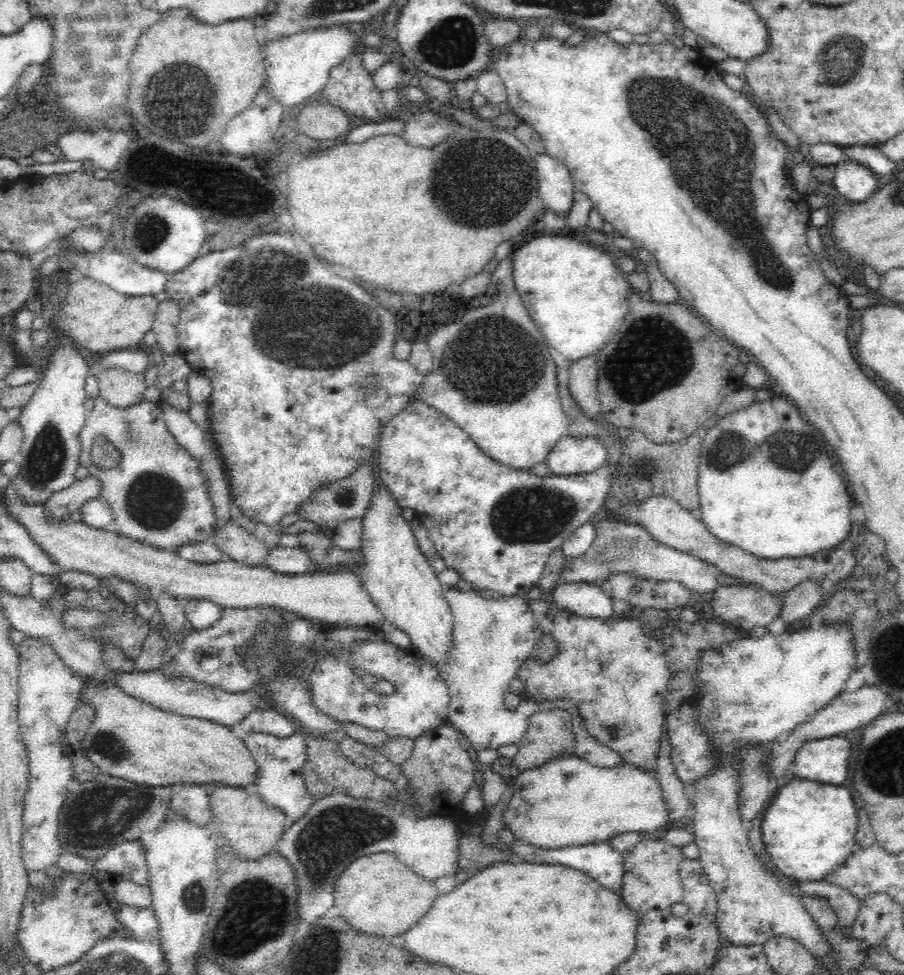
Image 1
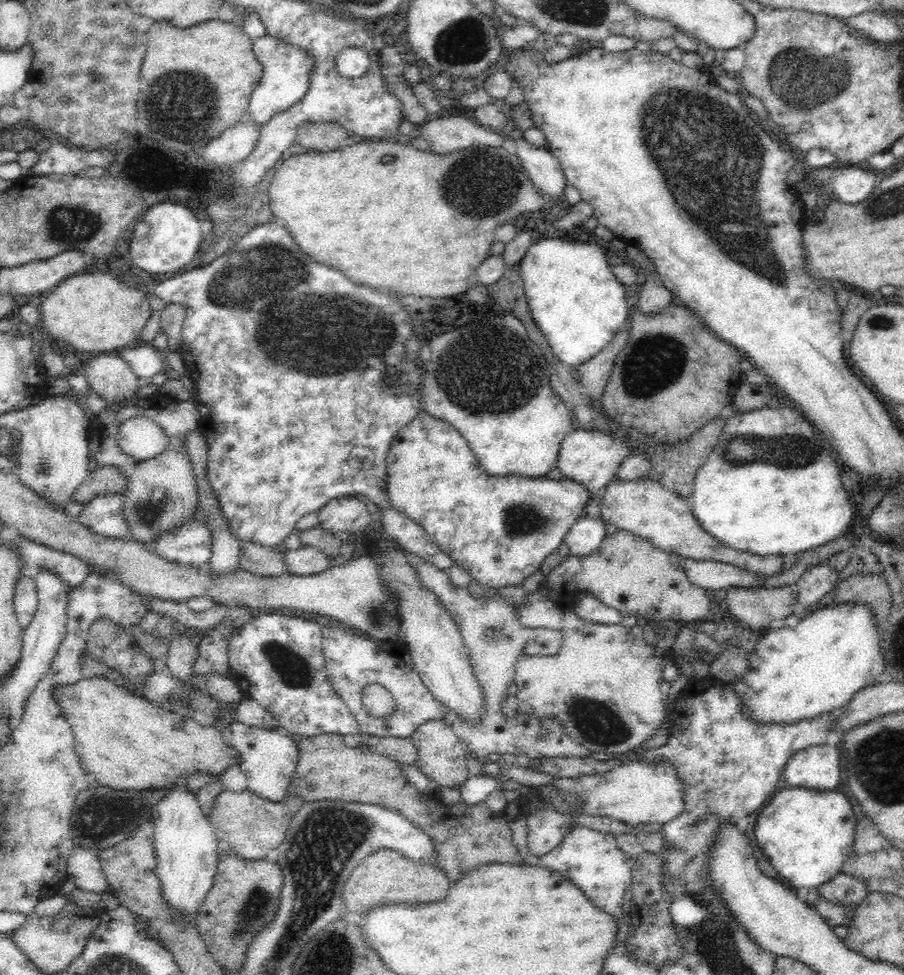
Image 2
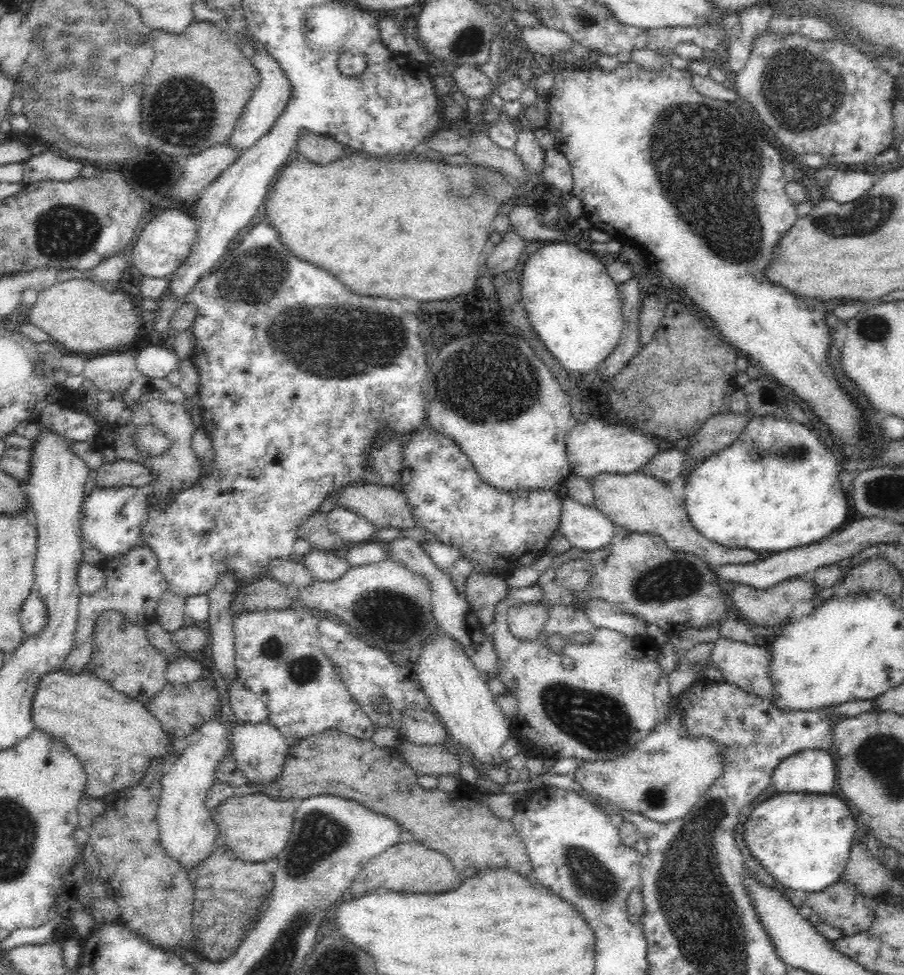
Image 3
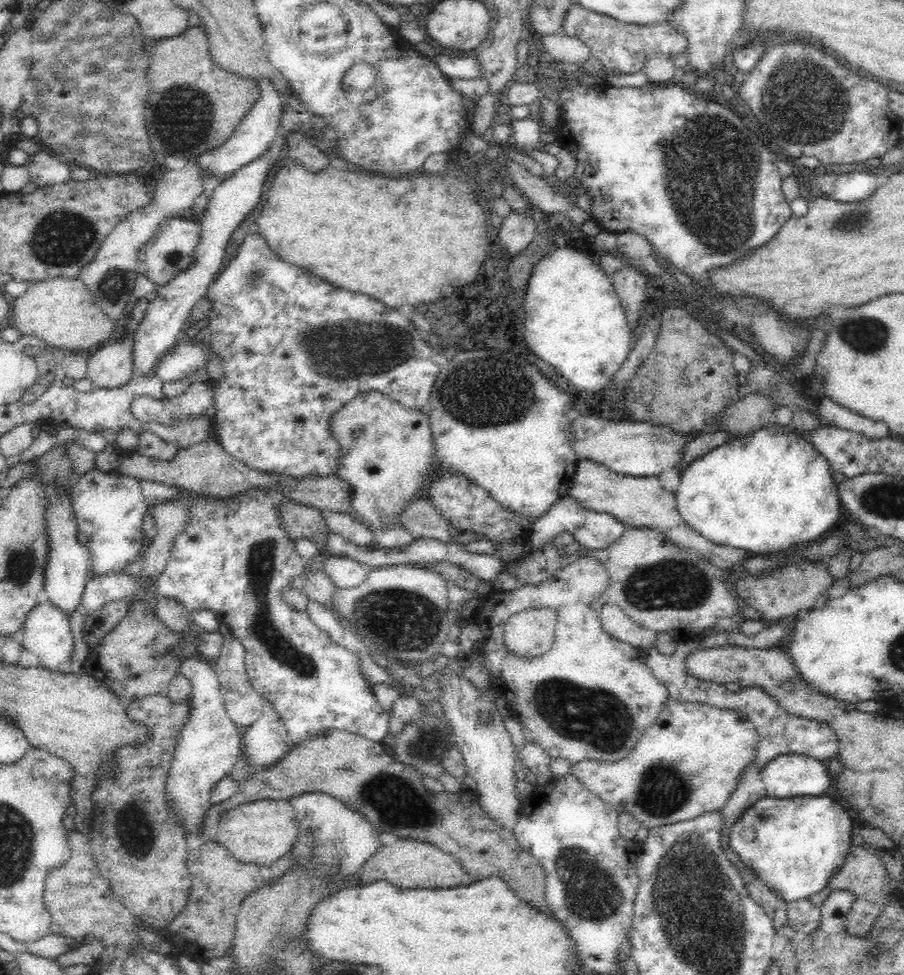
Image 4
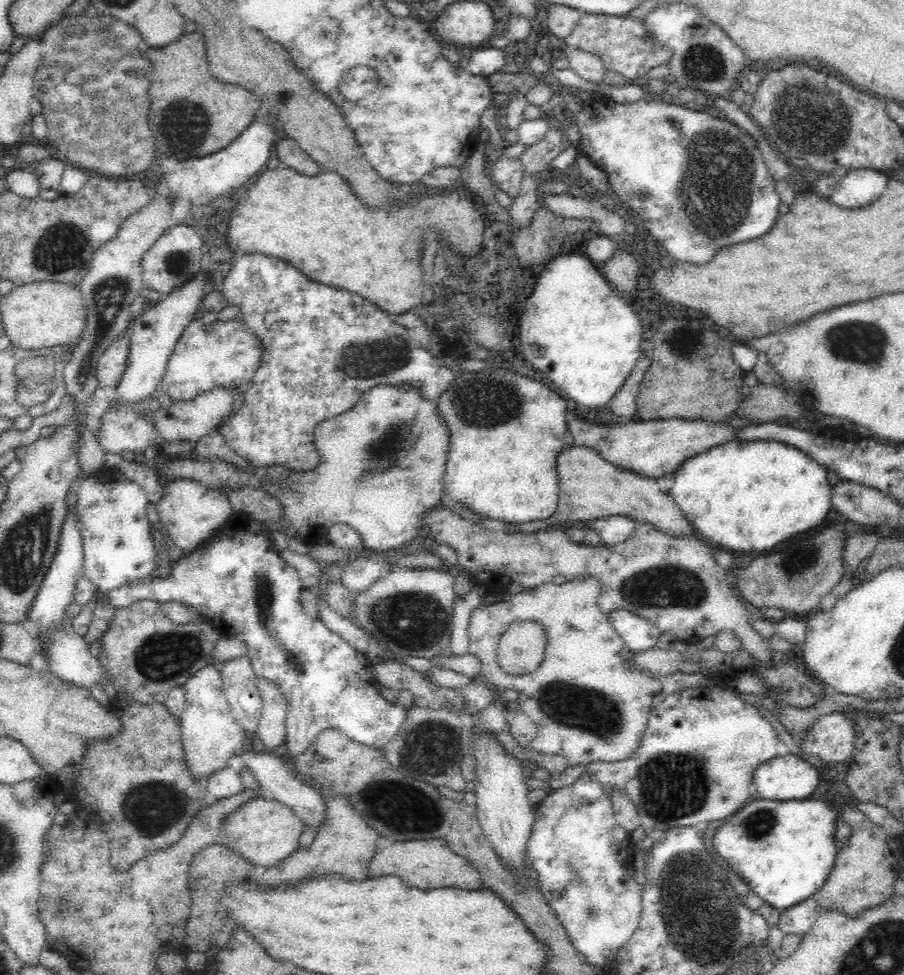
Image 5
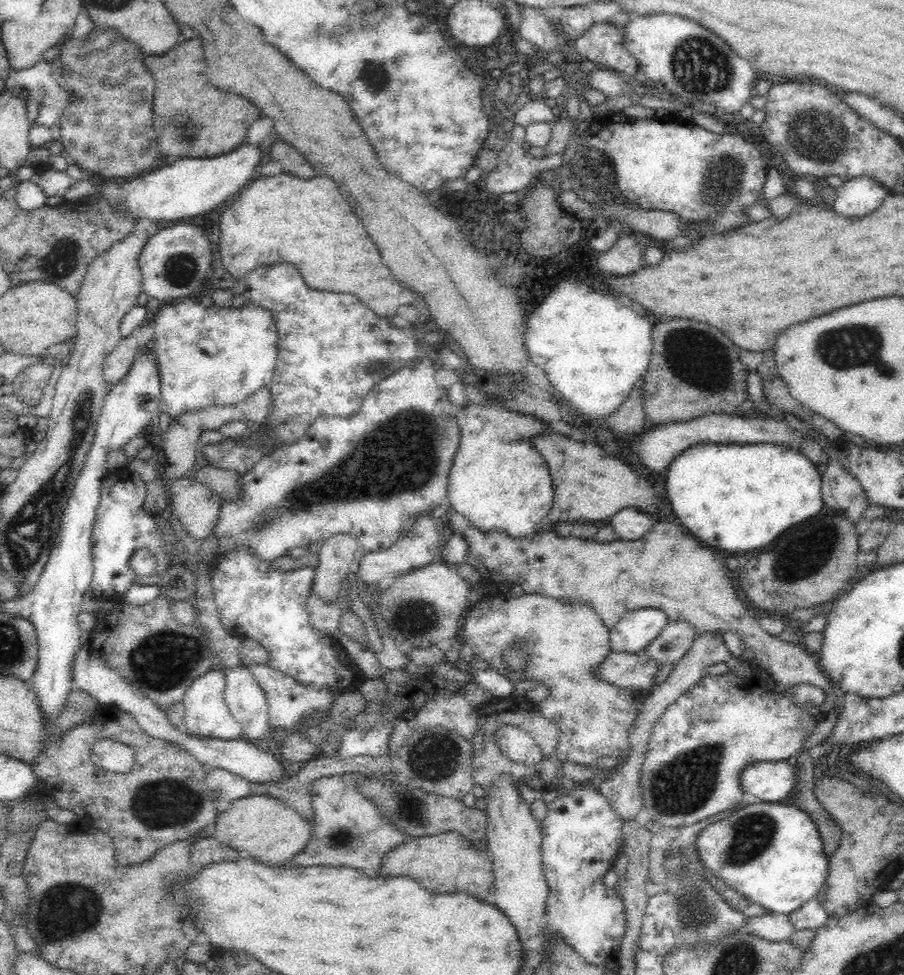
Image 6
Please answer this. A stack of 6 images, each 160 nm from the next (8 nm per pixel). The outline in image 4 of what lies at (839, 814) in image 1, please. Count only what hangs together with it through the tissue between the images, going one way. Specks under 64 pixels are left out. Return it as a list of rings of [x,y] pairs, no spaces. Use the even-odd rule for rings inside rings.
[[[830,796],[762,798],[730,830],[730,848],[786,903],[820,892],[838,873],[852,847],[856,817]]]

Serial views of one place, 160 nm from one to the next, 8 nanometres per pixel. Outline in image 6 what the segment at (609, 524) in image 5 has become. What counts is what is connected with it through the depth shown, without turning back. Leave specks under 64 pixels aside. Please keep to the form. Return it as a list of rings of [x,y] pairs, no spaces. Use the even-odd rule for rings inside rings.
[[[628,507],[622,508],[622,510],[610,517],[610,526],[614,529],[618,539],[626,541],[638,540],[648,534],[656,519],[658,517]]]

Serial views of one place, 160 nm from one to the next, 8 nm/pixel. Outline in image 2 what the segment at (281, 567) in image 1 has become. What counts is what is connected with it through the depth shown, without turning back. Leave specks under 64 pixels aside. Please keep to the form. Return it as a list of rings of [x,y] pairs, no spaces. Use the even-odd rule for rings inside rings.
[[[301,545],[296,550],[289,549],[283,557],[292,575],[315,575],[332,567],[327,552],[310,545]]]

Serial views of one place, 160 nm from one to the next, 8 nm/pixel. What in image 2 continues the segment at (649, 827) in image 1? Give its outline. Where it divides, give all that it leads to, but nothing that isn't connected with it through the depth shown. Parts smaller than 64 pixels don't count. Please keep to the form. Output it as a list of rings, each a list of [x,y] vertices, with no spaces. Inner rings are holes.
[[[628,760],[603,775],[582,775],[576,778],[560,778],[553,782],[564,796],[575,801],[572,796],[584,798],[580,813],[592,816],[607,816],[627,825],[665,823],[678,818],[686,809],[684,785],[677,768],[671,762],[654,760]],[[546,803],[536,812],[528,812],[528,847],[530,853],[535,855],[551,852],[558,842],[571,830],[575,823],[565,818],[564,814],[556,812],[550,804]]]

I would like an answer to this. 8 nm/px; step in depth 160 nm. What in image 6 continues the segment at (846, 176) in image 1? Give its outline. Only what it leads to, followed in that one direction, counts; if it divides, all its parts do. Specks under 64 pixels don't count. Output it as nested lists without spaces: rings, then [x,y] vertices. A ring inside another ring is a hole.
[[[869,176],[847,180],[837,189],[832,208],[840,216],[860,218],[872,214],[888,195],[888,190]]]

